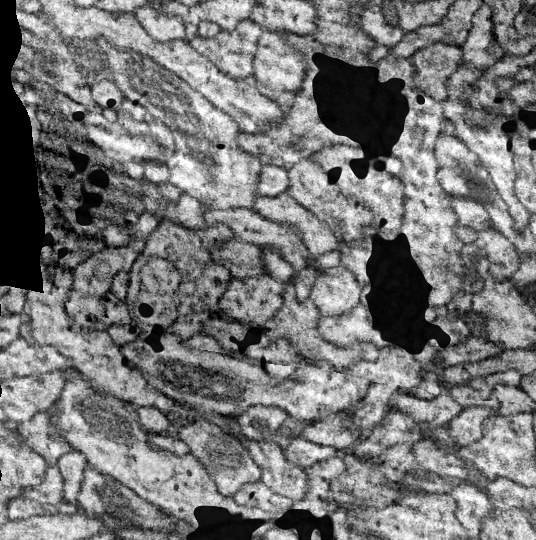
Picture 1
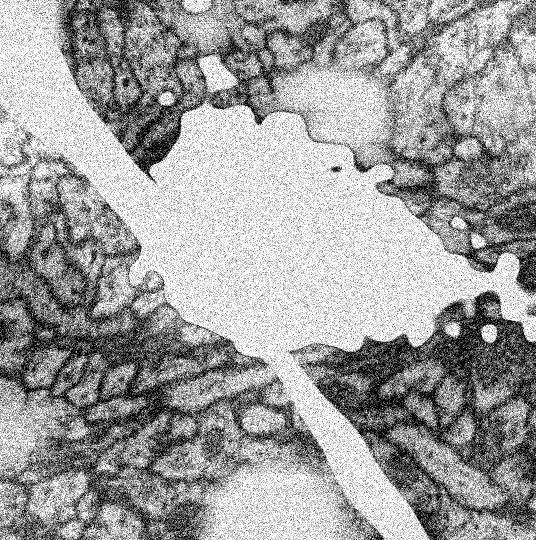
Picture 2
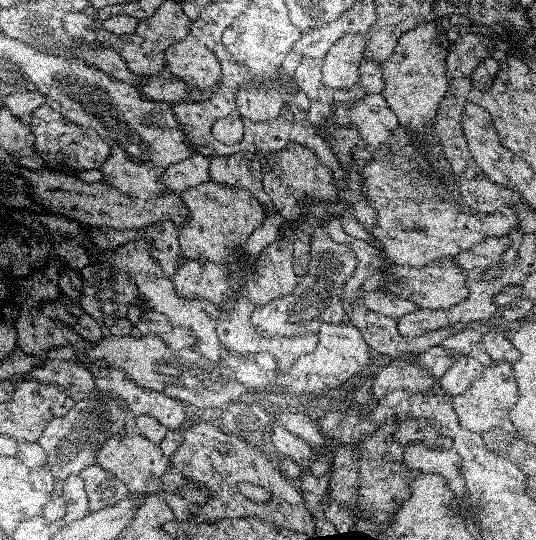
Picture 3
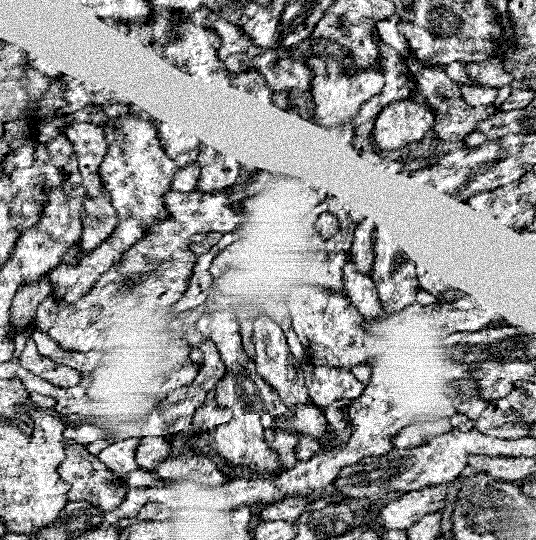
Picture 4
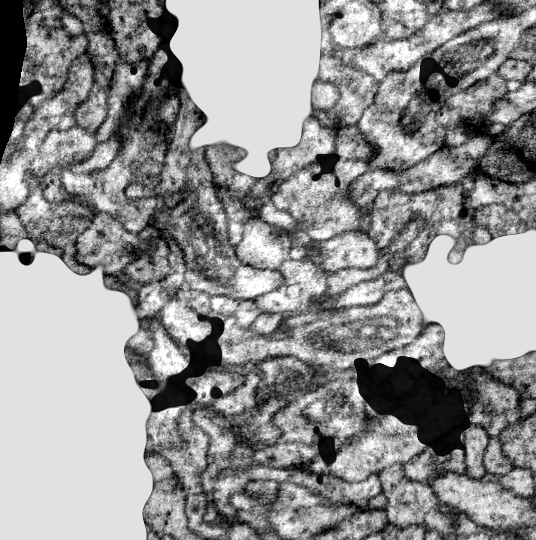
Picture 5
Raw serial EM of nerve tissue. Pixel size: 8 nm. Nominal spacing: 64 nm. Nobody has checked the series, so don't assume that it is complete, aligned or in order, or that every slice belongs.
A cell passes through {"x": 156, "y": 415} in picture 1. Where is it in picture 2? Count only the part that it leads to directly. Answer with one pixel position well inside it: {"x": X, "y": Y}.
{"x": 450, "y": 396}

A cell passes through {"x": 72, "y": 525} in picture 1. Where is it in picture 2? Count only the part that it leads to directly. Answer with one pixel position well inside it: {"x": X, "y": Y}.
{"x": 467, "y": 485}

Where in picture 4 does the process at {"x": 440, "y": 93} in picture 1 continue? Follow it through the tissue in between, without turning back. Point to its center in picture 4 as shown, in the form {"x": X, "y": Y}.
{"x": 221, "y": 167}

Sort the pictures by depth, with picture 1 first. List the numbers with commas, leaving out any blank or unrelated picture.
1, 5, 3, 4, 2

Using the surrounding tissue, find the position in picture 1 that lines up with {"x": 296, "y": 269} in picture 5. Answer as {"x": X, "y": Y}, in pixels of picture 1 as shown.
{"x": 302, "y": 315}

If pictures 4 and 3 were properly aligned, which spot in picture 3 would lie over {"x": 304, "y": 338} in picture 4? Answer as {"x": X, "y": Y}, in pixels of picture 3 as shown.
{"x": 241, "y": 238}

